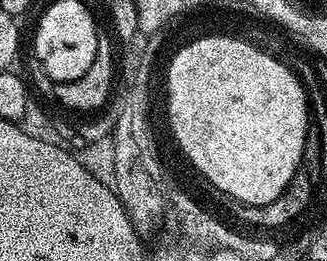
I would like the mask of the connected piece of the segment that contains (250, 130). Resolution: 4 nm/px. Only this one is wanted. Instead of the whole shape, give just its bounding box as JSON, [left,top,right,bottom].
[168,41,310,207]

